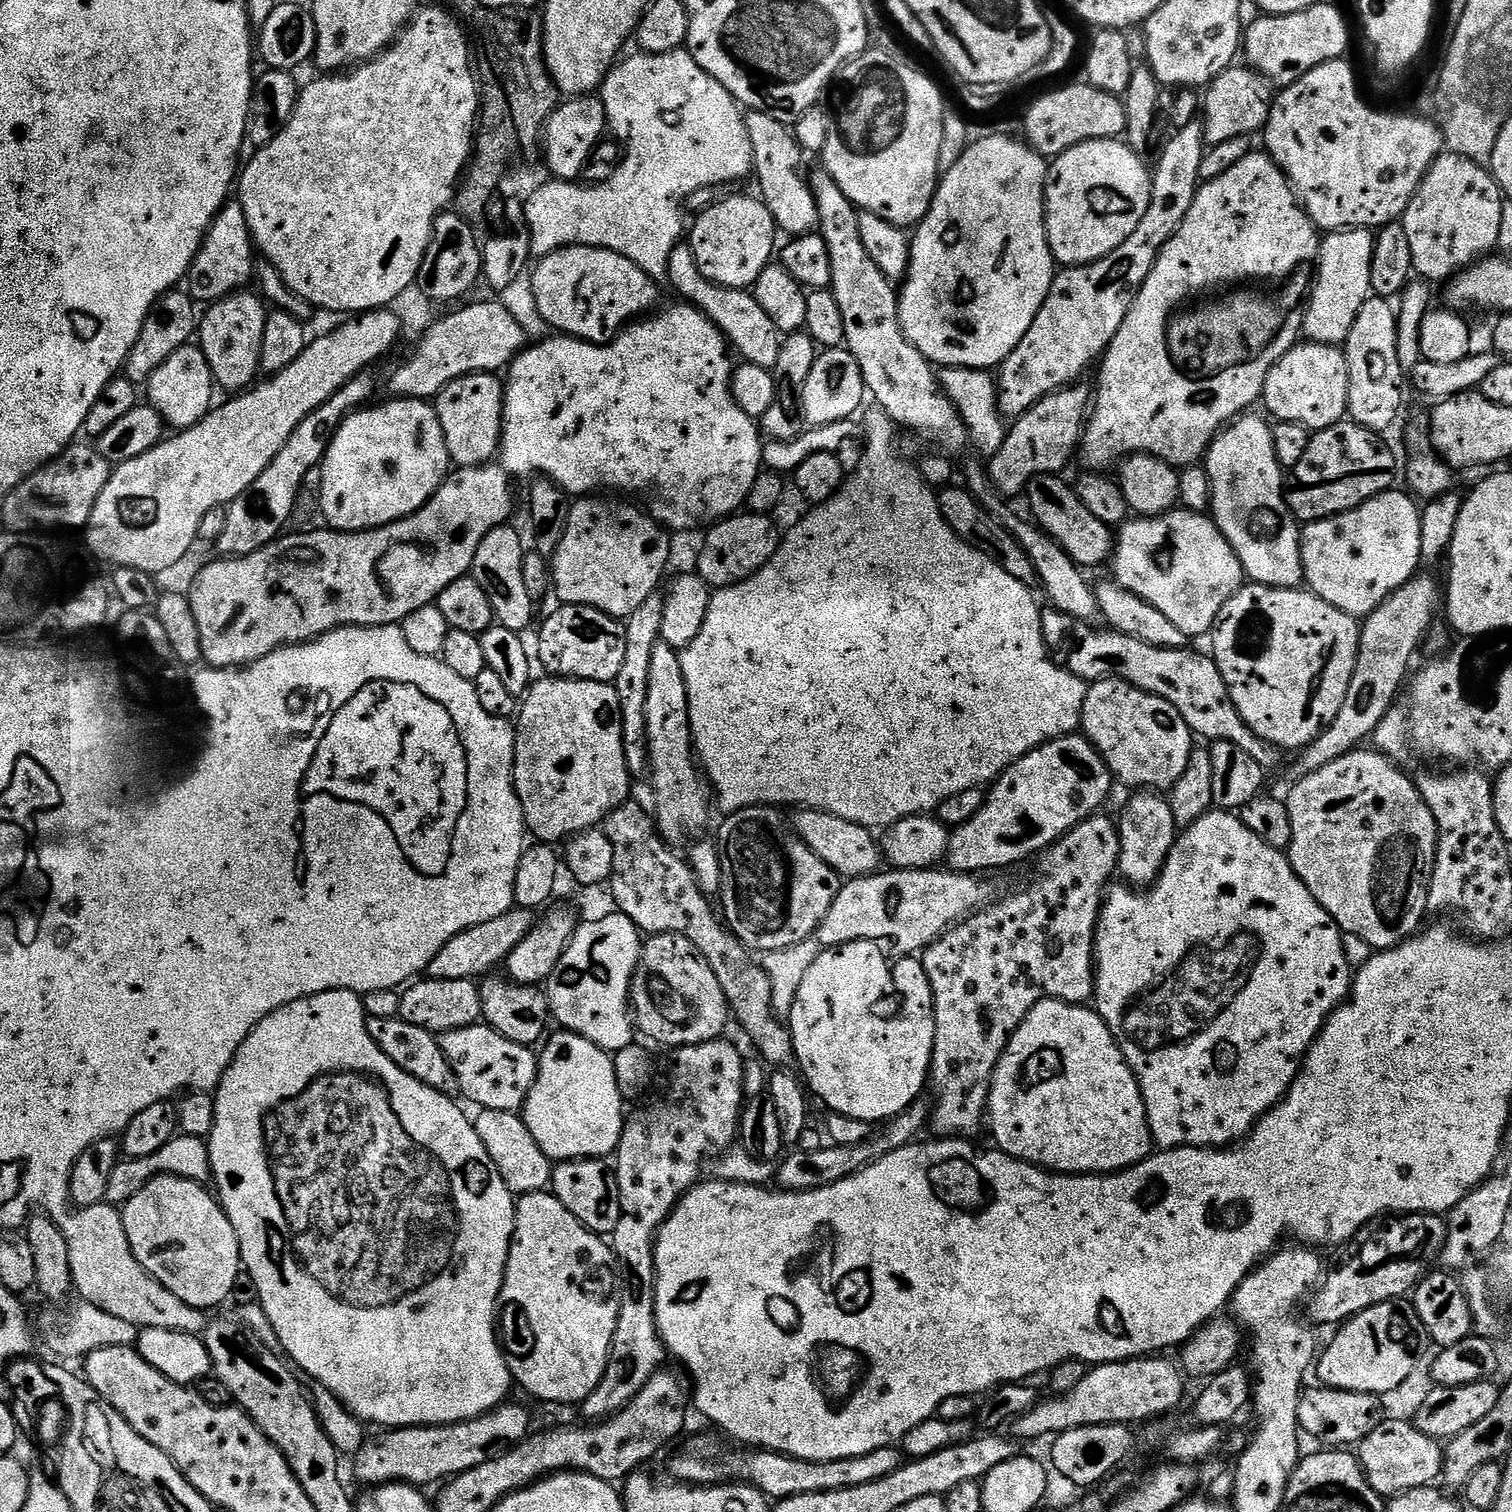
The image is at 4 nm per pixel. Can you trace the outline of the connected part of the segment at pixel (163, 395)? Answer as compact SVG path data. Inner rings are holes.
M189 342L183 348L174 350L170 358L147 380L147 403L156 409L160 419L172 430L183 430L198 426L202 418L206 418L213 407L212 388L214 381L210 362L206 362L206 354L195 343Z

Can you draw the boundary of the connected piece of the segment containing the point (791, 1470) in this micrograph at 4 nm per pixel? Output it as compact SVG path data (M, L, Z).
M719 1435L716 1436L694 1437L692 1445L673 1458L672 1472L676 1475L673 1477L677 1481L697 1486L739 1482L748 1484L773 1501L779 1502L787 1496L818 1494L846 1490L854 1486L866 1486L870 1482L878 1482L878 1478L886 1478L886 1474L894 1474L894 1470L898 1470L906 1460L905 1453L896 1446L870 1450L870 1454L837 1460L799 1460L793 1456L786 1456L783 1452L767 1450L731 1452L723 1444L725 1441Z

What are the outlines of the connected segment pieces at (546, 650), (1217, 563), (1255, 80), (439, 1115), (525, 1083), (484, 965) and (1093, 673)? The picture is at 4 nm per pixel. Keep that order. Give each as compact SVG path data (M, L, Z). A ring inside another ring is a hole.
M566 604L557 609L557 612L552 612L545 618L536 648L534 644L539 667L541 664L548 676L565 676L571 680L589 680L603 684L613 683L618 678L618 670L622 670L622 662L626 658L624 624L617 617L607 616L605 612L600 612L597 608L589 608L587 604Z
M1183 510L1129 519L1115 537L1111 568L1116 583L1162 610L1189 638L1207 637L1222 606L1246 583L1239 558L1211 515Z
M1233 66L1218 74L1203 93L1202 127L1205 145L1230 142L1230 138L1239 136L1251 137L1252 132L1259 133L1268 122L1274 99L1273 85L1267 77L1251 67L1243 67Z
M339 988L295 1000L274 1010L265 1020L258 1022L258 1026L249 1034L246 1042L242 1042L242 1046L234 1054L230 1066L224 1071L224 1077L215 1090L214 1099L216 1117L212 1133L206 1138L211 1164L211 1179L214 1183L216 1182L216 1188L220 1191L220 1194L218 1193L220 1207L223 1208L233 1224L234 1233L238 1236L243 1271L248 1272L251 1278L254 1278L260 1296L258 1303L264 1309L266 1318L270 1318L280 1339L280 1348L286 1353L287 1359L305 1377L307 1377L306 1375L313 1376L319 1387L330 1390L330 1394L334 1394L340 1399L344 1403L344 1407L353 1416L358 1417L361 1422L367 1422L369 1425L371 1425L370 1423L381 1424L379 1427L384 1430L419 1428L425 1424L457 1424L463 1420L478 1418L505 1403L509 1399L508 1391L514 1388L514 1381L512 1372L508 1368L508 1358L504 1355L501 1341L498 1339L498 1305L500 1304L500 1291L504 1285L504 1271L508 1265L508 1251L516 1229L516 1200L510 1198L508 1188L500 1182L498 1166L494 1166L490 1154L486 1154L486 1146L482 1146L482 1138L478 1138L475 1123L469 1117L468 1120L464 1117L463 1110L456 1105L457 1101L451 1096L438 1094L438 1090L418 1082L410 1074L406 1074L401 1068L394 1066L394 1062L390 1062L390 1058L386 1058L386 1054L382 1054L382 1050L368 1033L368 1016L364 1010L363 999L357 993Z
M483 1022L439 1033L438 1039L442 1054L446 1054L458 1078L463 1099L477 1104L475 1107L480 1110L489 1108L519 1113L523 1109L534 1086L538 1061L537 1053L529 1045L510 1042L510 1038L498 1034L498 1030Z
M513 906L506 914L498 918L490 918L490 922L482 922L473 928L462 930L462 934L454 934L446 946L428 964L426 973L429 980L470 980L475 981L476 976L484 978L493 970L505 963L509 954L530 934L533 924L538 919L537 913L530 908Z
M1051 606L1045 607L1041 611L1040 621L1044 631L1044 641L1048 643L1049 649L1056 650L1056 648L1062 647L1064 636L1068 636L1070 643L1077 643L1076 649L1069 654L1069 662L1067 661L1067 663L1069 665L1088 664L1084 669L1079 669L1078 675L1081 680L1092 682L1105 676L1117 676L1120 680L1129 680L1138 690L1149 692L1158 698L1166 698L1166 702L1170 702L1170 706L1174 706L1178 710L1178 714L1182 714L1182 718L1188 723L1189 730L1199 739L1201 736L1202 739L1208 740L1204 742L1215 742L1217 740L1234 742L1234 746L1246 750L1246 754L1250 754L1250 758L1254 758L1254 762L1258 762L1258 766L1262 766L1266 770L1272 770L1272 768L1279 766L1280 756L1282 756L1281 749L1275 748L1273 744L1267 744L1262 738L1258 738L1254 734L1254 730L1250 730L1250 726L1246 726L1246 722L1242 722L1242 714L1238 714L1238 710L1230 698L1230 690L1226 686L1226 682L1211 655L1204 653L1203 656L1200 652L1192 652L1191 647L1159 648L1158 646L1150 646L1146 642L1132 640L1128 636L1123 636L1121 632L1111 630L1095 632L1092 626L1087 623L1074 623L1072 617L1066 615L1065 612L1059 612L1057 608ZM1124 655L1128 655L1128 668L1123 668Z

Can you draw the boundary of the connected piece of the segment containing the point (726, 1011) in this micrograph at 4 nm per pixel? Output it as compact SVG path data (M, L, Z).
M658 933L649 935L640 949L640 964L632 975L632 994L630 1008L634 1013L634 1024L652 1040L660 1044L669 1044L675 1050L685 1044L705 1044L719 1040L725 1035L724 1027L730 1023L730 1009L726 994L719 986L713 970L704 961L702 954L678 933Z

